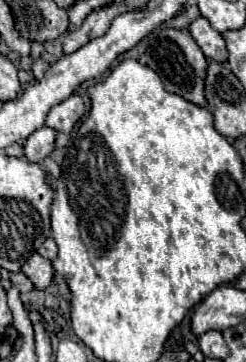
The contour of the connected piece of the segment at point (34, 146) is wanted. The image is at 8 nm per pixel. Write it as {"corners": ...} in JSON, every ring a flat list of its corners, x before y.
{"corners":[[47,125,37,129,25,141,25,157,33,163,43,165,43,159,55,149,55,137,57,137,57,131,49,129]]}

